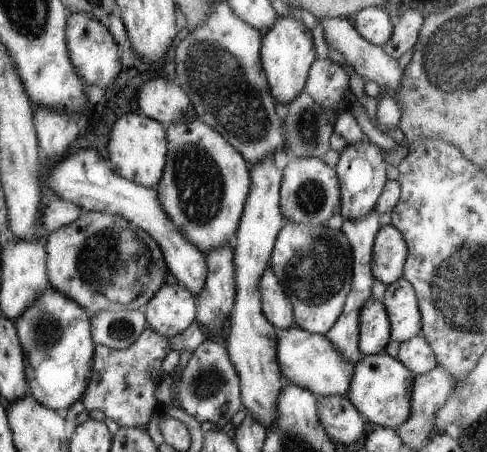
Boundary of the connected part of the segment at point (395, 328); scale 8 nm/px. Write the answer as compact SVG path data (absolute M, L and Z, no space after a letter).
M404 277L388 285L382 298L388 320L390 338L402 343L414 338L422 330L422 315L414 287Z

